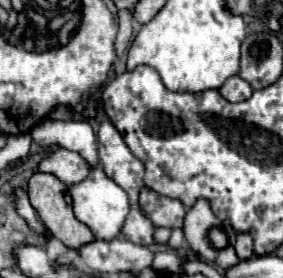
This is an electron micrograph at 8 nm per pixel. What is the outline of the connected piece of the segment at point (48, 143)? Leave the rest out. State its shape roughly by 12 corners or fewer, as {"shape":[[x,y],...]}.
{"shape":[[46,119],[30,135],[44,149],[56,145],[98,161],[88,121]]}

